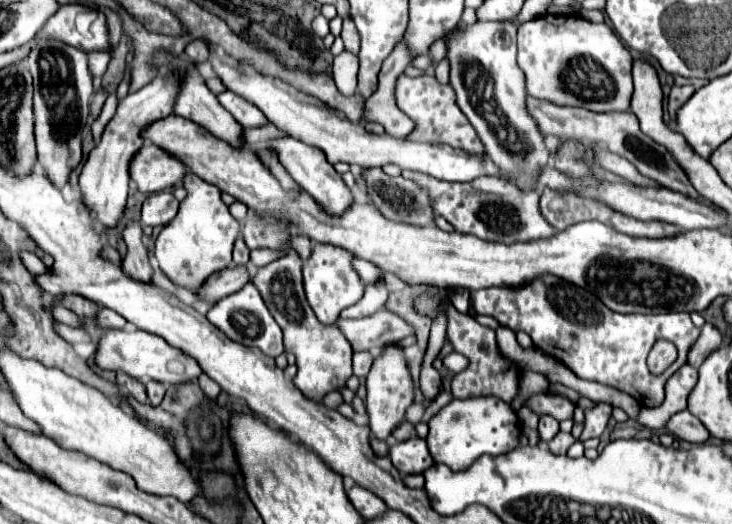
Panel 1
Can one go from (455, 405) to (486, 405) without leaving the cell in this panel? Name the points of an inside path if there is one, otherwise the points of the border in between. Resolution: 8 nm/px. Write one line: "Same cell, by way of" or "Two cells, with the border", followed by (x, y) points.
Same cell, by way of (471, 407)

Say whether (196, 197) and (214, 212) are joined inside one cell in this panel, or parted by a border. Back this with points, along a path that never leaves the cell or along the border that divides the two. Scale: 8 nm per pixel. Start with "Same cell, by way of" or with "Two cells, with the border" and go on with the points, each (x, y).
Same cell, by way of (205, 206)

